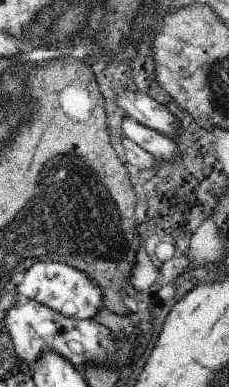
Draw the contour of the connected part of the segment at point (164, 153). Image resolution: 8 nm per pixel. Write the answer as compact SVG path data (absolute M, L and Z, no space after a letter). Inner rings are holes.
M132 118L124 121L122 136L128 135L130 141L136 143L145 149L148 153L156 155L158 159L164 161L172 161L176 155L180 155L178 145L172 141L167 135L160 135L152 128L148 129L145 125L138 123Z

